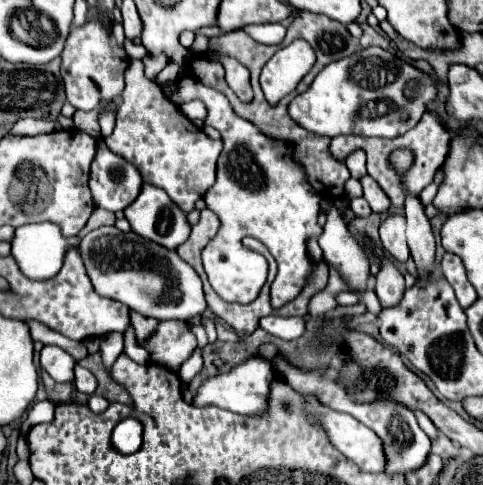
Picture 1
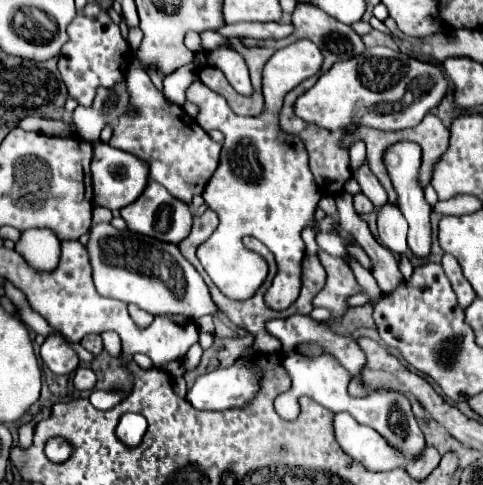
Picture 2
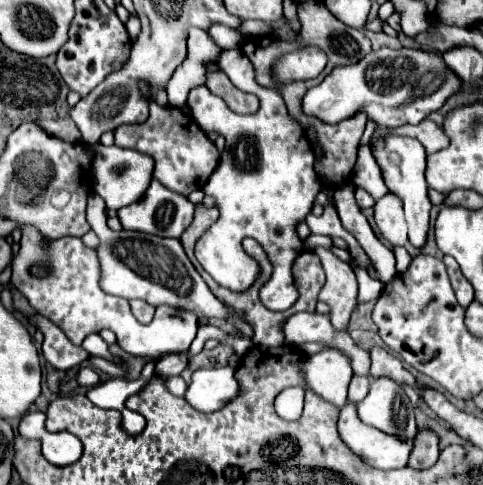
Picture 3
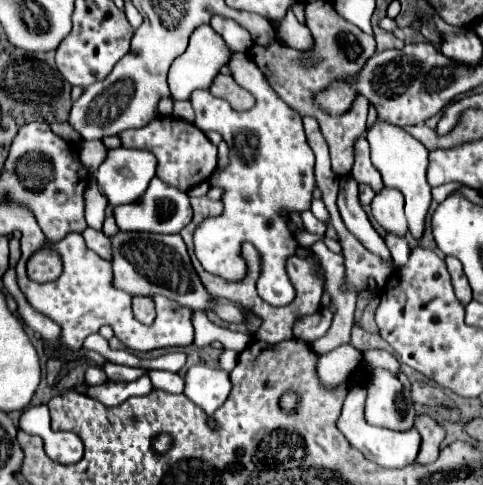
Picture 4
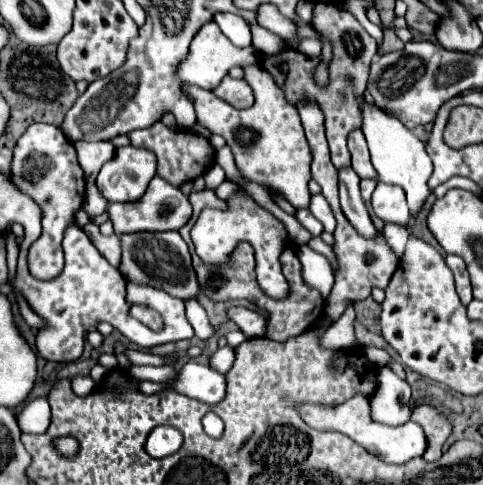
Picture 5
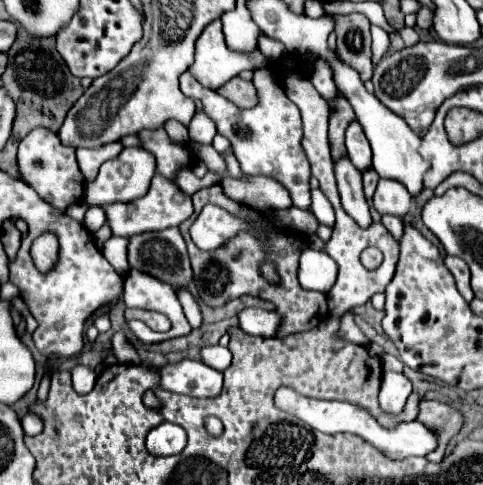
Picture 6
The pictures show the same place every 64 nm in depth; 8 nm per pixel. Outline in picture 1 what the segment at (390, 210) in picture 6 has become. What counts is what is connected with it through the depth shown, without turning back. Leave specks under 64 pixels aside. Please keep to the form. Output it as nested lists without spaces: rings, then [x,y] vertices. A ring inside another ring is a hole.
[[[388,214],[380,224],[382,248],[398,262],[406,262],[410,256],[406,244],[406,220],[400,214]]]

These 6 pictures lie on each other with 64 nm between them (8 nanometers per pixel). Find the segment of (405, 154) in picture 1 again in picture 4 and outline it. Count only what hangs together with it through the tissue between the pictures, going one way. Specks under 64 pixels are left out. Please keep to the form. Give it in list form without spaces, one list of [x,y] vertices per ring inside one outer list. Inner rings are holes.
[[[376,120],[370,130],[366,130],[366,138],[370,142],[372,152],[372,164],[382,174],[384,186],[398,188],[406,198],[406,216],[408,226],[414,238],[420,238],[424,232],[424,218],[432,200],[430,186],[426,182],[426,170],[428,170],[428,150],[424,144],[420,144],[414,136],[410,136],[404,128],[392,126],[384,120]]]

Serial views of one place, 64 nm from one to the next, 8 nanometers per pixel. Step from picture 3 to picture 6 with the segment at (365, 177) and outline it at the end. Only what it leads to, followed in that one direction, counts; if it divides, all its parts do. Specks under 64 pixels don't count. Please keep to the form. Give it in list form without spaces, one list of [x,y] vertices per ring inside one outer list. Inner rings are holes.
[[[354,120],[352,124],[348,124],[346,128],[346,150],[348,150],[348,156],[352,160],[352,164],[356,164],[358,170],[368,170],[372,166],[372,150],[370,150],[370,144],[364,136],[364,130],[360,128],[358,120]]]

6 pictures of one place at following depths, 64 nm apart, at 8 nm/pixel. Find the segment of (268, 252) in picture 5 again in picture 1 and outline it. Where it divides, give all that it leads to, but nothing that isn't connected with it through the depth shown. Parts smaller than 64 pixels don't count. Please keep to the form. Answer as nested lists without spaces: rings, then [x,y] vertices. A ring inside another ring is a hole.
[[[294,40],[292,44],[280,48],[260,74],[266,100],[276,106],[280,98],[290,94],[298,86],[298,82],[310,72],[314,62],[316,54],[306,40]],[[217,56],[216,59],[222,63],[224,70],[226,70],[226,82],[234,90],[234,94],[244,102],[250,102],[250,98],[252,98],[250,72],[236,58]],[[194,76],[178,82],[178,92],[170,98],[174,104],[200,100],[206,106],[204,124],[222,134],[224,150],[218,158],[216,182],[204,194],[206,206],[220,218],[218,234],[204,246],[202,262],[212,288],[226,300],[226,252],[240,248],[244,236],[260,240],[278,262],[278,274],[270,286],[270,304],[282,308],[292,302],[304,288],[312,272],[312,260],[306,252],[306,240],[320,236],[322,228],[316,218],[320,212],[320,194],[314,192],[304,168],[292,158],[292,144],[272,140],[260,128],[228,108],[228,98],[212,90]]]

